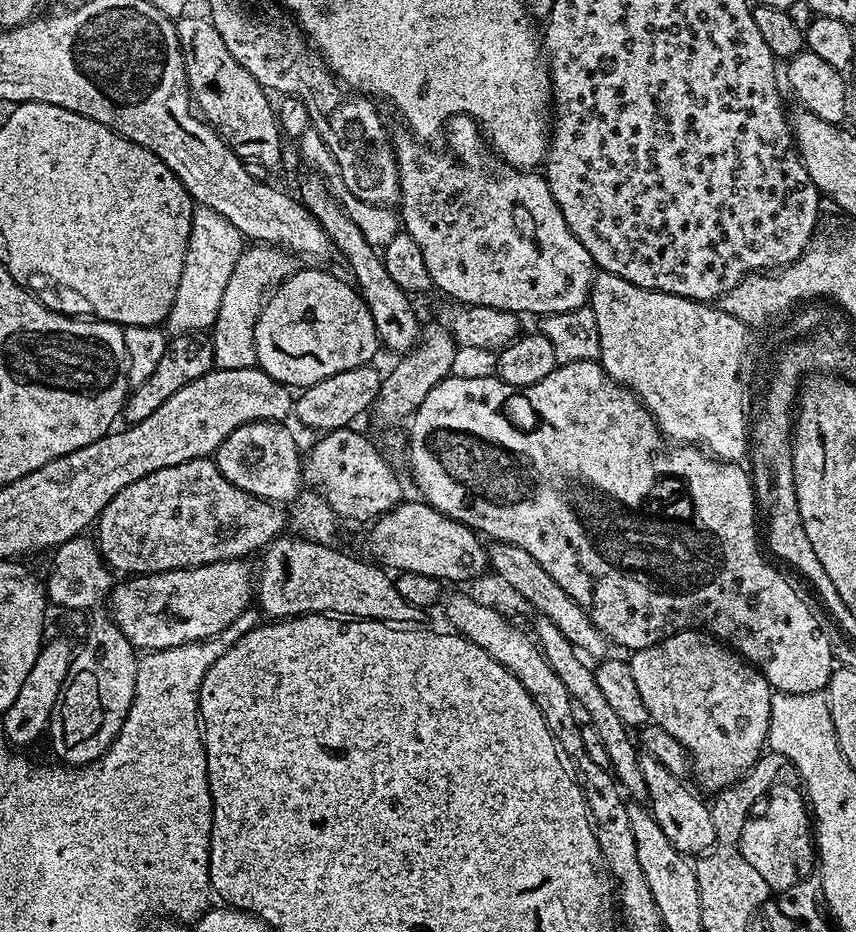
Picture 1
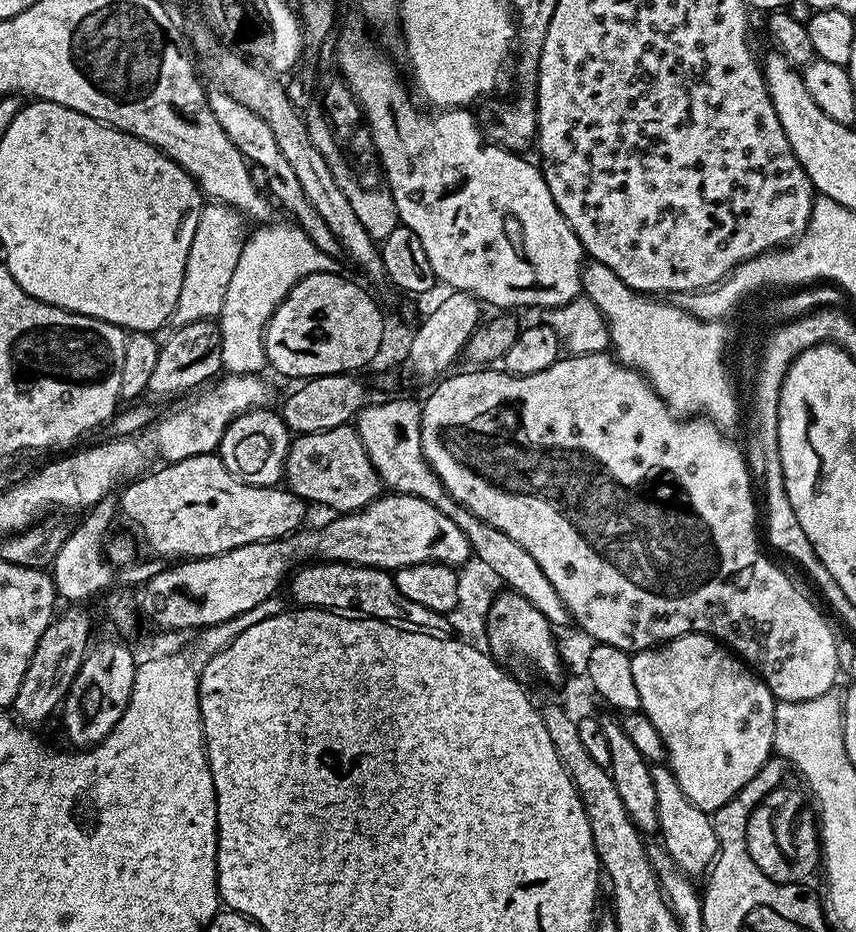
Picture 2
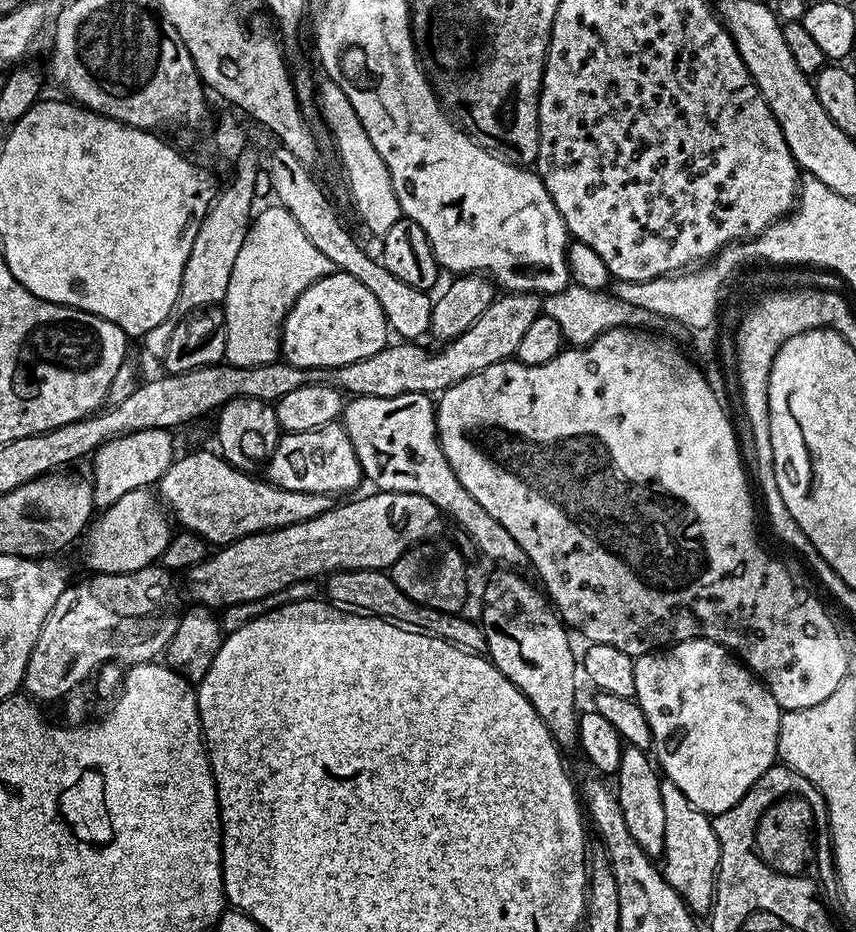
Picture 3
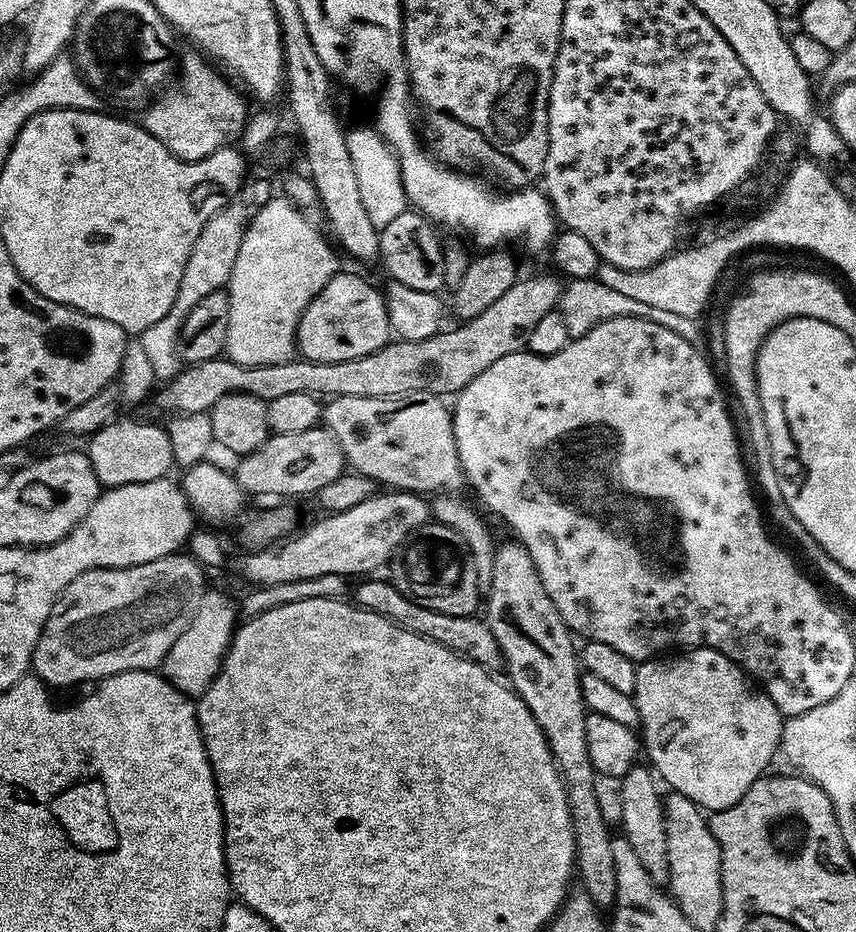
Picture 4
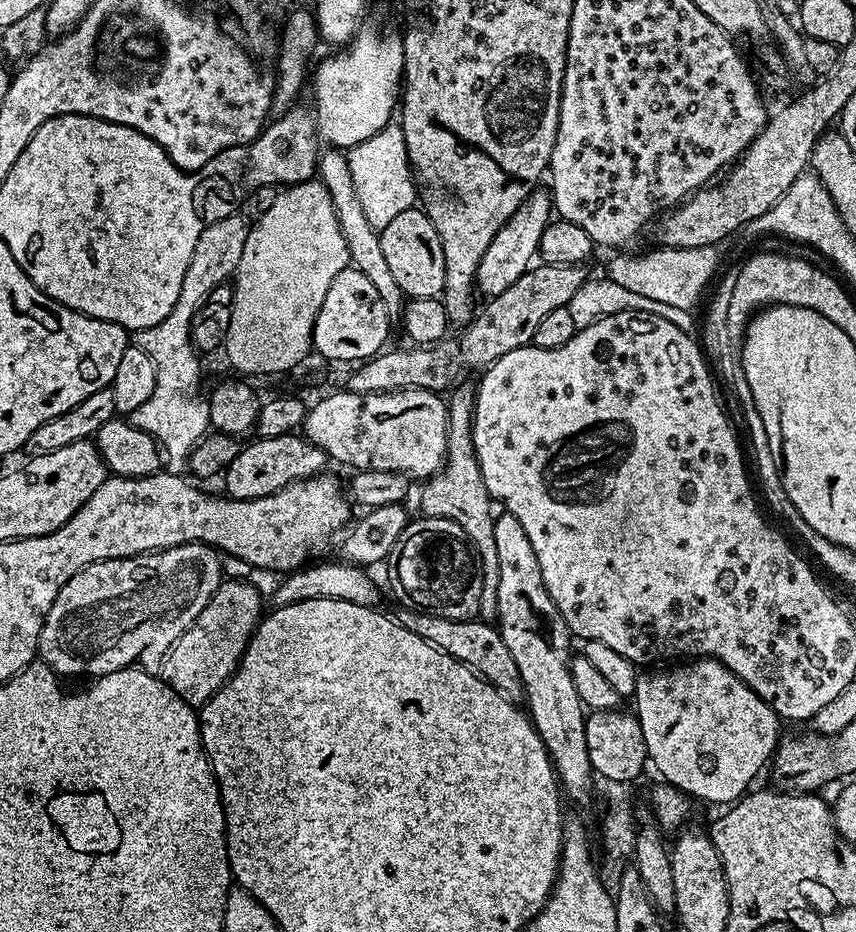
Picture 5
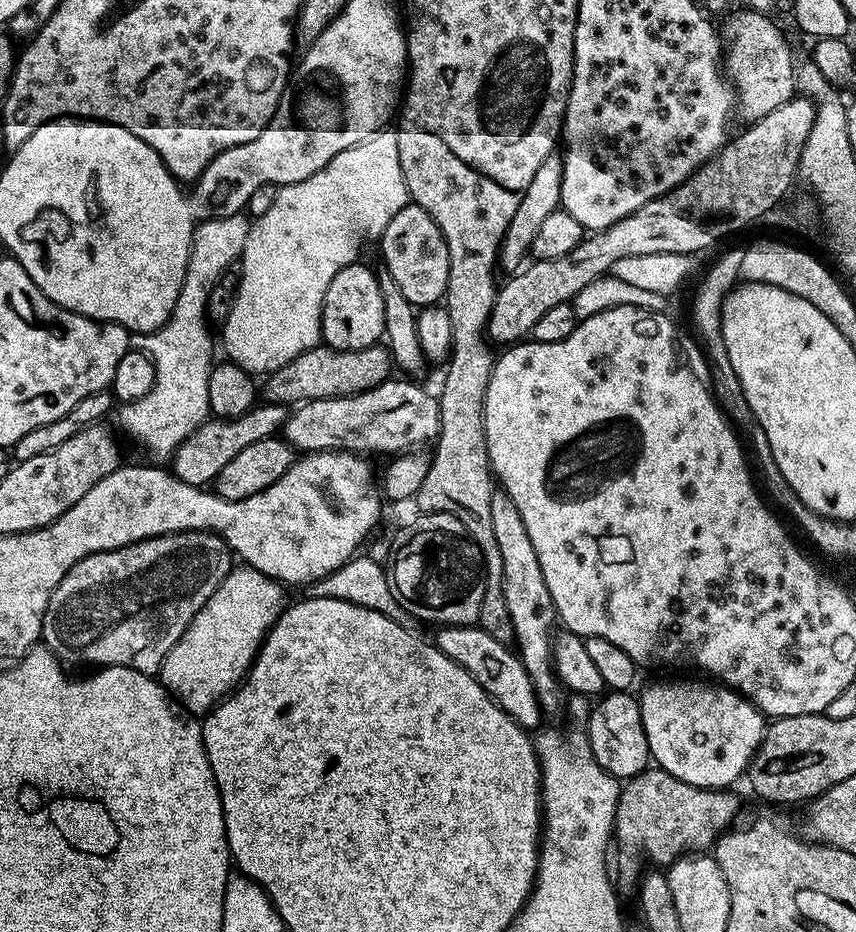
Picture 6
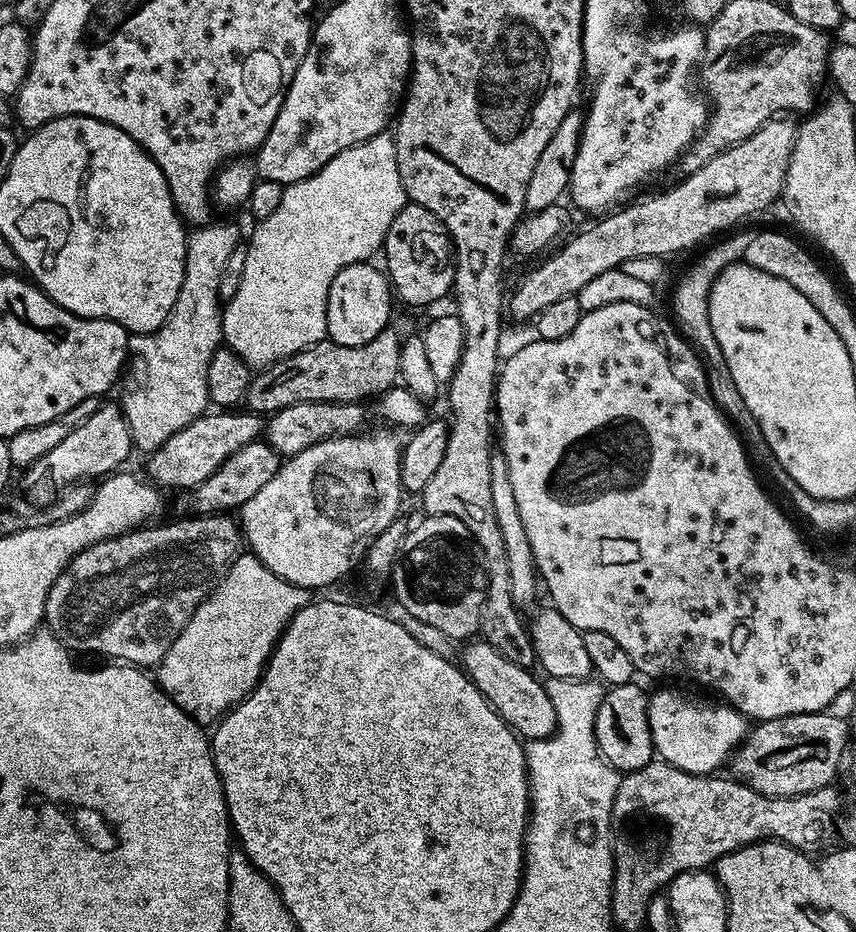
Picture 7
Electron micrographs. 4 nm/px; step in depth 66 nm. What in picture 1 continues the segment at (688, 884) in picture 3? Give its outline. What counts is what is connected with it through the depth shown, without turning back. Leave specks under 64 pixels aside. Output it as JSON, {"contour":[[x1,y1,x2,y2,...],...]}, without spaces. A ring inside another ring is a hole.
{"contour":[[641,755,642,778,646,778,647,803,650,805,652,817,662,826,666,838,670,838,672,845,689,857,696,858,707,853,716,843,714,834,714,818,712,809,707,803,703,804,690,789,684,785,681,777,670,774,658,758]]}

